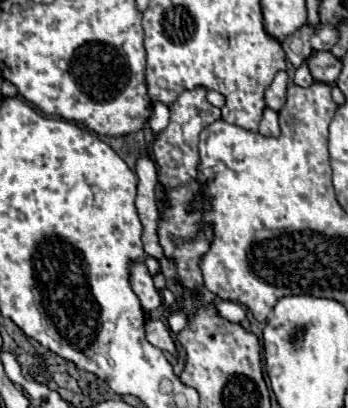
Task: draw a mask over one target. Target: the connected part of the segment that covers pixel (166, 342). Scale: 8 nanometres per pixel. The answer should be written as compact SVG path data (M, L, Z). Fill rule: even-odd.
M149 318L149 320L145 322L145 334L147 334L147 340L149 340L153 346L157 346L157 348L161 348L161 350L167 350L167 352L171 352L171 354L177 354L175 344L173 344L173 338L171 338L171 332L169 332L169 328L167 328L161 320Z

